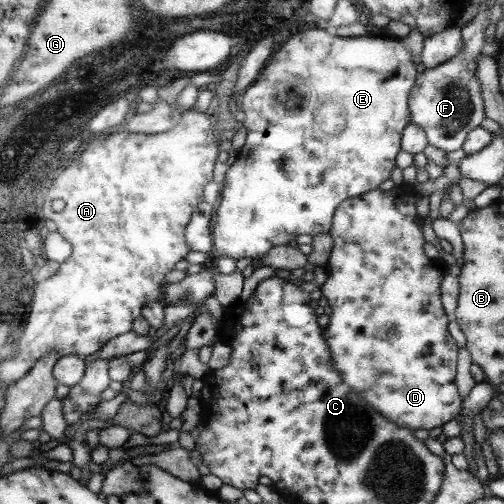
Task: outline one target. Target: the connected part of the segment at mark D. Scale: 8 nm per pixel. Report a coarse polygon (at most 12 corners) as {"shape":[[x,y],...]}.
{"shape":[[411,184],[335,208],[321,336],[389,422],[457,418]]}

